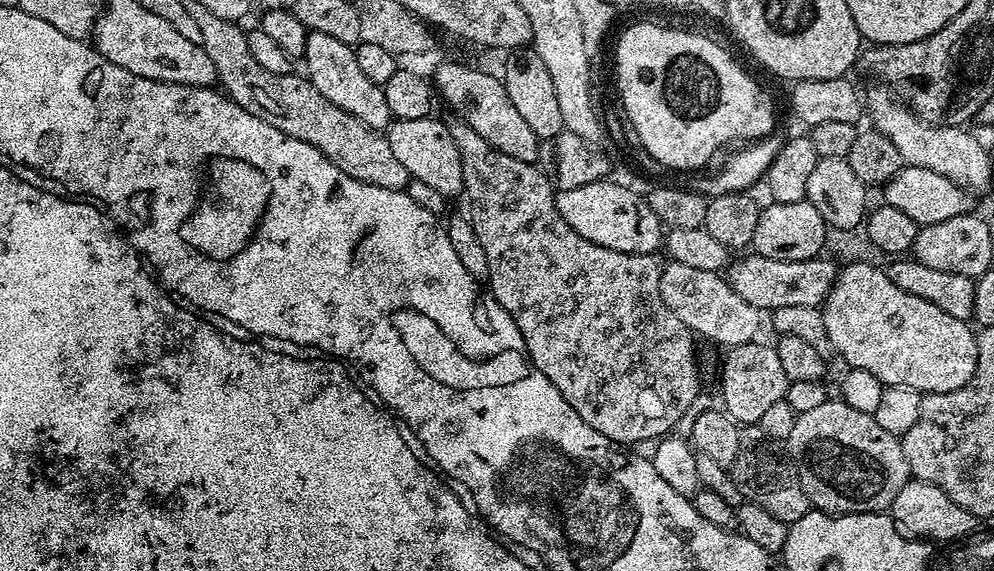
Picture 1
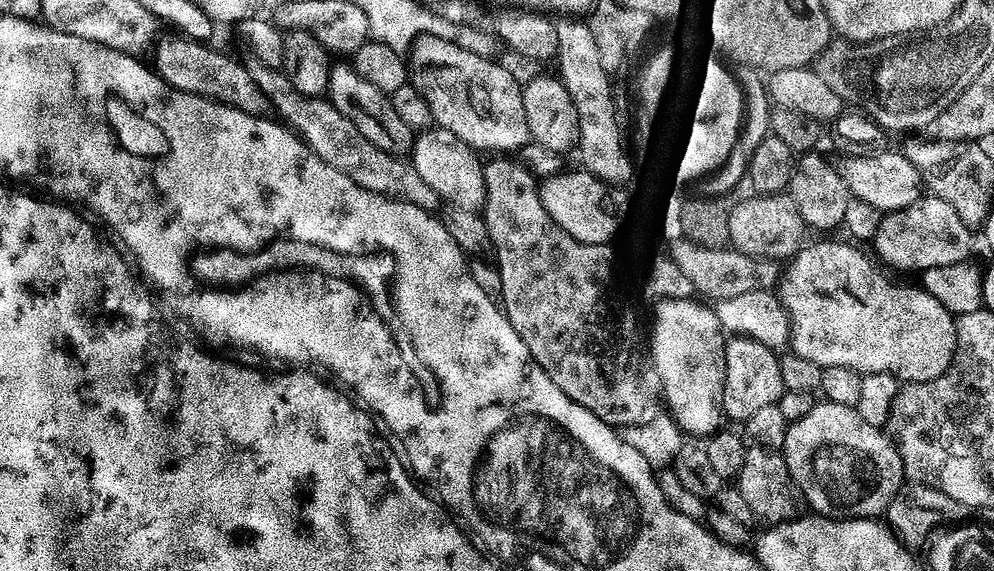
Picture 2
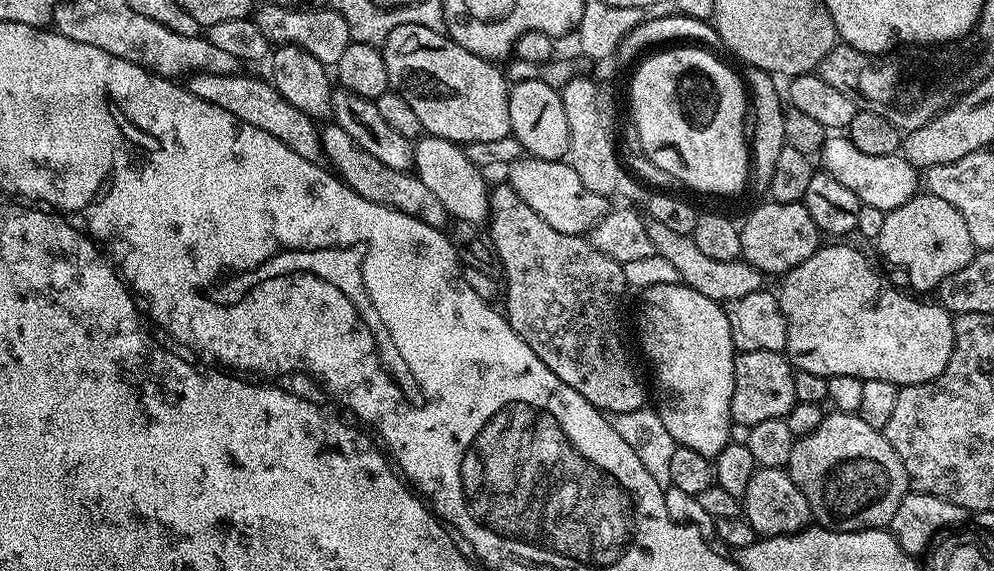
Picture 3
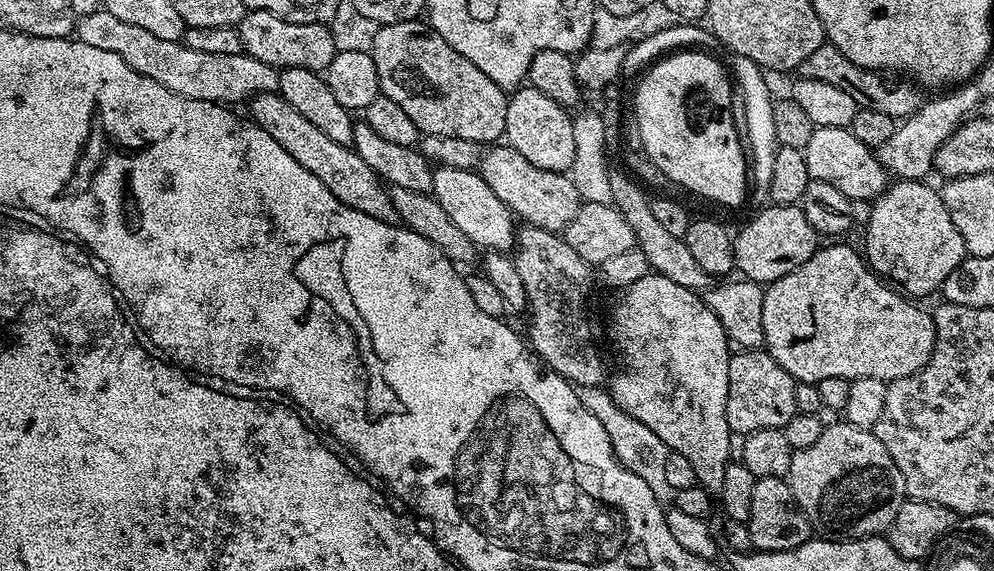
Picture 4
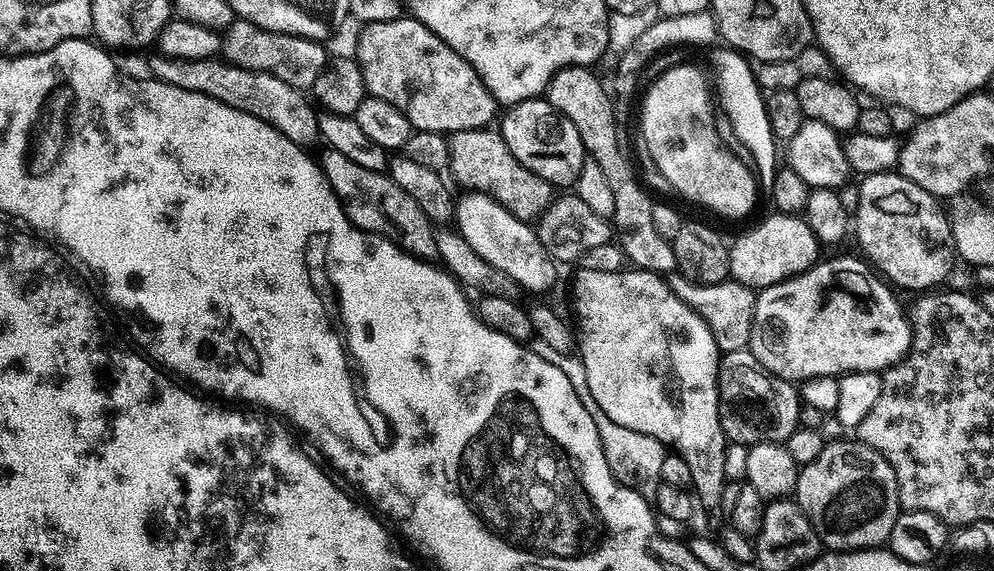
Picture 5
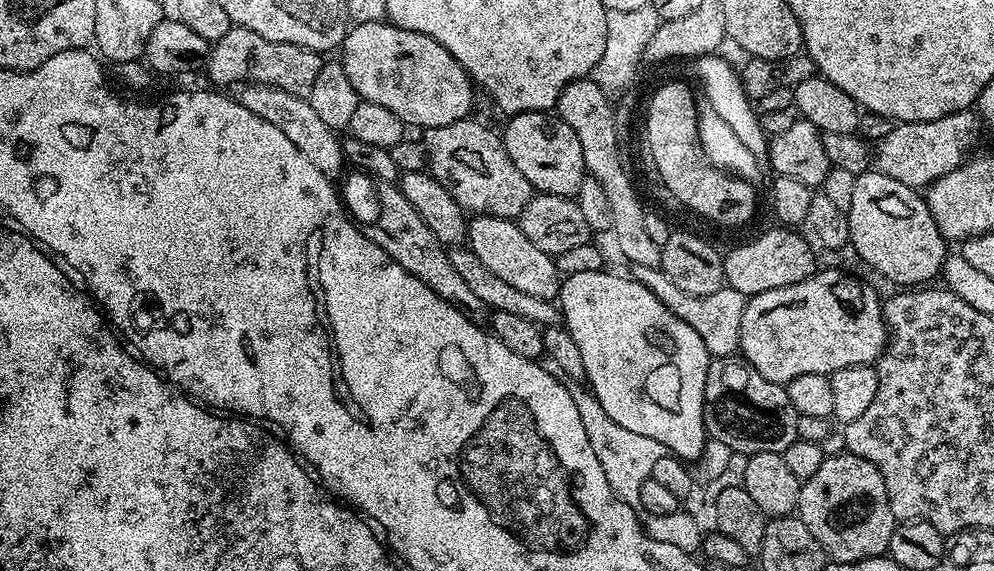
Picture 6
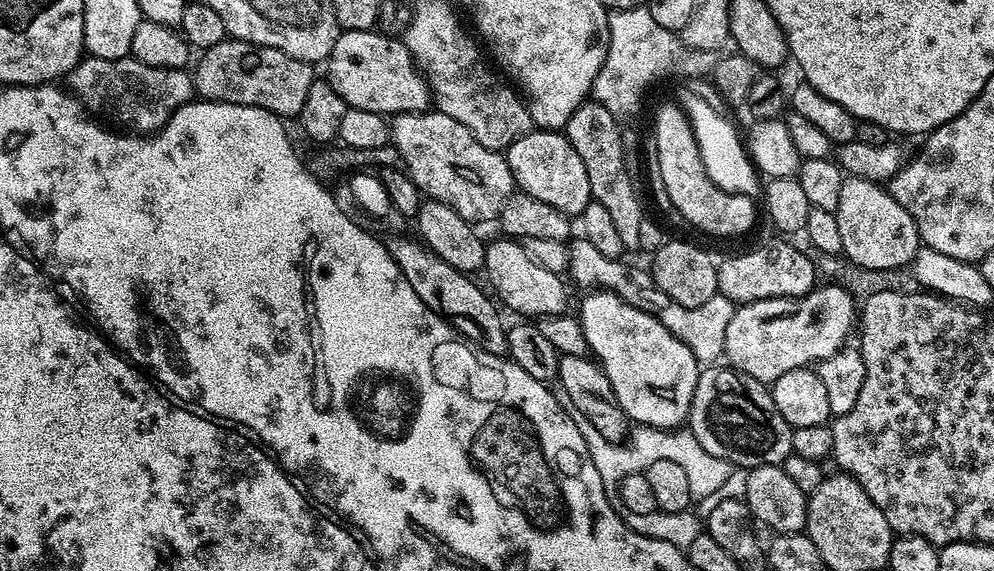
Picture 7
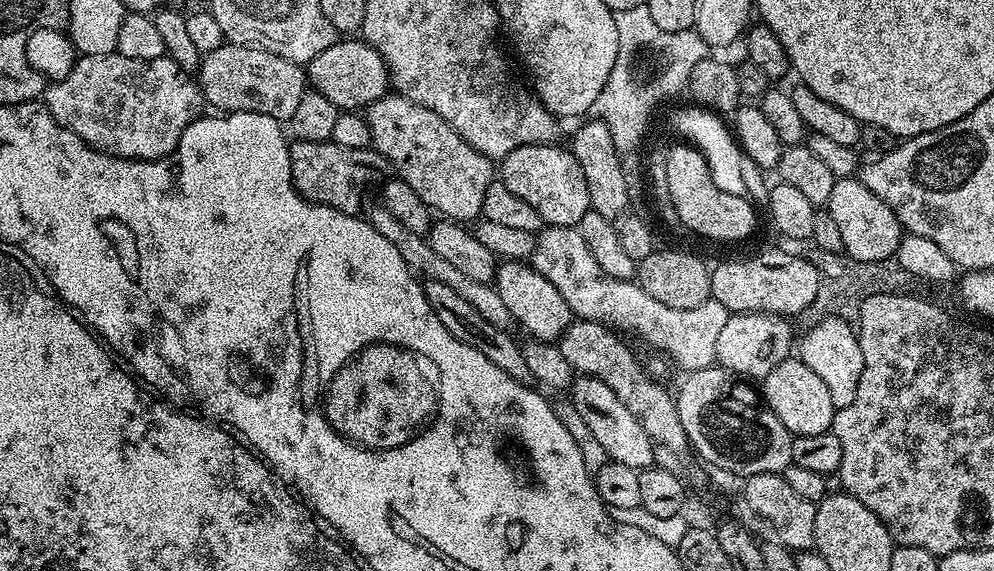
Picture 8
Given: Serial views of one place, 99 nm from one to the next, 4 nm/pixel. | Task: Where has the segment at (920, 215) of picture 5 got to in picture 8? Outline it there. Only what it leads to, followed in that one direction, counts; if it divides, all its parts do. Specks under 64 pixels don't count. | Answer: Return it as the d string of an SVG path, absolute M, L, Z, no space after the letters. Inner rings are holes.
M837 178L826 205L830 218L834 218L838 230L842 234L842 246L847 255L858 262L878 263L882 259L895 257L902 229L894 210L878 198L858 178Z

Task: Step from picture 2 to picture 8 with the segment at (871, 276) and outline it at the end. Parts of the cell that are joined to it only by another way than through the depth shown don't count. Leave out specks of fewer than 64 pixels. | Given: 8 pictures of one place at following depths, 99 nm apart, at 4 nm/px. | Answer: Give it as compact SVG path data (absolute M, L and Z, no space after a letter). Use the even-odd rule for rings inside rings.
M737 312L729 315L726 326L722 326L718 337L716 364L738 376L751 378L756 382L763 381L764 376L774 370L774 366L789 359L791 352L788 351L791 348L793 351L794 348L792 324L791 319L767 316L764 312Z

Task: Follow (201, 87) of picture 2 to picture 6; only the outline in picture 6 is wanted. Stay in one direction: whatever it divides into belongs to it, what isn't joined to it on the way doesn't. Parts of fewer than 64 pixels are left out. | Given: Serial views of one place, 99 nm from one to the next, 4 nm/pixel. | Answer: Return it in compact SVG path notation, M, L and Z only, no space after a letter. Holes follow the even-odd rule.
M385 183L377 187L377 194L381 213L376 221L367 225L368 237L382 250L386 250L386 254L394 258L394 262L398 262L402 270L417 276L422 283L430 286L430 290L434 290L434 294L450 302L450 306L457 308L462 315L469 316L477 322L483 321L483 316L486 316L484 304L470 291L470 286L466 286L466 281L459 276L458 270L454 270L448 257L449 249L440 244L438 238L434 238L430 226L422 222L422 214L418 214L418 210L410 206L406 194L402 194L402 190L396 184Z

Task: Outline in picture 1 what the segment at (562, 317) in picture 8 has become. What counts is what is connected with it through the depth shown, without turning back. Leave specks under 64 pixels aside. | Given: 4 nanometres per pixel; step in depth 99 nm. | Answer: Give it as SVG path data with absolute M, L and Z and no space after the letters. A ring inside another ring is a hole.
M432 116L414 118L413 120L393 119L386 129L390 142L390 150L402 166L406 166L409 177L420 182L427 182L446 198L460 196L464 190L462 178L462 158L458 154L458 146L454 146L454 138L450 138L450 130L442 119L436 120Z

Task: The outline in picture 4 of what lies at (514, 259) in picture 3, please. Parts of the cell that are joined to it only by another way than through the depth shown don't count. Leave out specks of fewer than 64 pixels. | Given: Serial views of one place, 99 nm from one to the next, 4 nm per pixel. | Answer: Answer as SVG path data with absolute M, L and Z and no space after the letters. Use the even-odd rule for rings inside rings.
M524 226L517 231L514 259L522 286L526 286L528 332L526 340L533 352L573 386L594 387L605 383L604 360L592 337L588 299L592 296L593 265L587 264L564 240L563 235L545 228Z

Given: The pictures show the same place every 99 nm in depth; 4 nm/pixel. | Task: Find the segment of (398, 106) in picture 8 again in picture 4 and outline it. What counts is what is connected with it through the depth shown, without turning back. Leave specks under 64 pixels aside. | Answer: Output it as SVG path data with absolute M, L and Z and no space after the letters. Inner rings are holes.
M492 146L483 153L478 167L480 176L494 190L498 198L525 225L533 228L545 228L551 232L563 233L564 227L578 214L582 203L578 190L574 190L571 175L554 170L542 170L542 166L534 166L534 162L522 158L518 150L507 146Z

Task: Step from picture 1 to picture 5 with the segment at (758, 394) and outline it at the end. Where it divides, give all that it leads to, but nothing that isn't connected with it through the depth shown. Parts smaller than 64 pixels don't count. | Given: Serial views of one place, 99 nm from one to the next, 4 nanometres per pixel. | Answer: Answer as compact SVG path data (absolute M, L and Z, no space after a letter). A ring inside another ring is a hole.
M748 348L730 350L721 355L718 402L722 430L725 437L734 443L751 446L765 440L782 444L787 442L800 423L802 401L797 385L790 380L769 376Z

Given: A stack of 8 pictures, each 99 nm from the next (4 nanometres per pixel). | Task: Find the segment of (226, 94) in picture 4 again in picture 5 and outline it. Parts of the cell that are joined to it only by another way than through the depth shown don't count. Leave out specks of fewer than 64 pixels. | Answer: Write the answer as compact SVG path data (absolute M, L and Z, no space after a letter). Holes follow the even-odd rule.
M153 54L148 60L148 68L153 77L170 86L178 86L182 90L190 90L198 94L206 94L226 106L234 106L234 110L242 110L246 114L254 114L254 118L262 118L274 130L286 134L290 142L308 146L317 139L317 111L312 110L309 99L294 86L286 86L282 78L274 78L274 74L266 74L258 70L246 70L242 66L234 66L223 58L211 60L187 60L186 58L170 58Z

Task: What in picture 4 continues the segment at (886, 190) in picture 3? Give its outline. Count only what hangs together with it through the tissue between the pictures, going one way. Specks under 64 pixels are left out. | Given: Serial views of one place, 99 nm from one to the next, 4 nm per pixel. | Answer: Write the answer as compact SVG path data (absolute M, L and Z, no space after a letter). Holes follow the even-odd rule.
M813 127L810 142L802 149L806 158L806 170L810 170L813 180L830 182L846 194L846 198L873 201L881 196L890 183L890 174L881 166L873 149L854 138L851 128Z

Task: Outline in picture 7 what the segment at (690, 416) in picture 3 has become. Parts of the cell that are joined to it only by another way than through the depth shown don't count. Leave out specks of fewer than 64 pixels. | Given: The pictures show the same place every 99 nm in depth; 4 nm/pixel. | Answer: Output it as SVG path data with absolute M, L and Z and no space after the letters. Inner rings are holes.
M592 290L580 304L578 319L588 349L610 378L612 393L629 421L646 427L676 430L691 412L702 365L686 342L672 334L656 316L622 299L618 293Z

